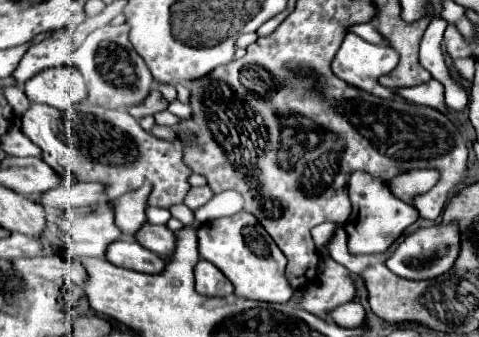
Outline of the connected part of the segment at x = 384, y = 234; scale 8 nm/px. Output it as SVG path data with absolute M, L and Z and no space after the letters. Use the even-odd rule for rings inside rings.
M362 171L352 173L348 181L348 195L352 201L350 223L364 223L364 225L350 225L348 221L344 223L350 253L366 253L366 255L382 253L404 233L406 227L410 227L418 219L418 211L412 205L402 203L388 191L388 187L380 179L372 179L368 173Z

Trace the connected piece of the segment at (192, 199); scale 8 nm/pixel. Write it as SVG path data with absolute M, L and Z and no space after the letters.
M192 187L188 197L186 197L186 206L195 211L210 200L210 189L208 187Z

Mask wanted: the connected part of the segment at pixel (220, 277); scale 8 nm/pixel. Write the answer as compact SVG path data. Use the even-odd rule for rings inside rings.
M200 259L198 265L194 267L196 273L196 291L204 297L224 297L232 295L234 287L226 279L226 275L212 263Z

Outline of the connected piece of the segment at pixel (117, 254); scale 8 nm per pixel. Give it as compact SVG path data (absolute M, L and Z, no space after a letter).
M126 239L114 241L112 247L106 249L106 259L116 267L134 269L140 273L160 273L166 265L166 261L160 259L156 253L144 249L136 241Z

